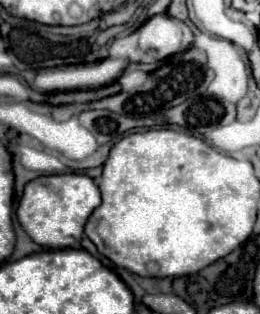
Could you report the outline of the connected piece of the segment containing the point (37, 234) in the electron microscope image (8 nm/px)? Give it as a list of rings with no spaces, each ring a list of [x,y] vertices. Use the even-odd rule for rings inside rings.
[[[44,175],[24,187],[24,195],[18,203],[16,215],[34,243],[50,249],[66,249],[82,239],[84,225],[98,205],[100,189],[88,175]]]

